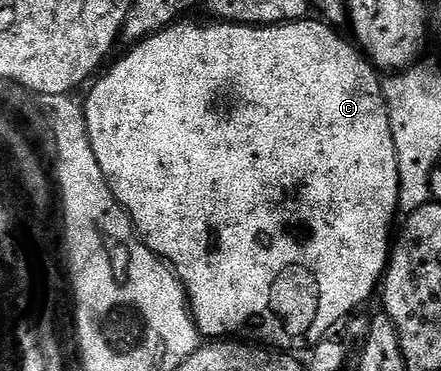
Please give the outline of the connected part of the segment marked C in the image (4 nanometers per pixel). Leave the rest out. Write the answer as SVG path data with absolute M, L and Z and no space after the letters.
M301 20L298 22L286 22L282 26L242 26L239 24L212 24L216 26L184 26L185 24L173 24L157 34L151 34L143 42L135 43L132 50L125 58L120 58L112 67L107 67L108 75L93 88L88 94L88 102L83 103L84 119L88 125L90 144L94 148L94 156L98 156L98 168L102 168L102 176L106 176L108 187L112 195L120 201L120 206L127 212L132 228L136 231L137 238L143 242L146 248L150 248L163 262L167 262L172 268L173 274L180 279L184 293L188 300L188 309L192 321L201 335L205 334L208 340L228 340L233 336L239 336L244 340L251 340L256 344L263 344L268 348L275 348L281 352L301 352L314 348L318 343L325 341L328 334L347 314L352 314L372 293L377 293L381 285L384 271L388 269L390 257L390 243L394 238L394 226L392 221L398 218L398 156L394 152L394 136L390 132L390 116L388 104L384 100L382 78L375 66L364 57L363 53L347 37L335 34L333 27L323 20Z

